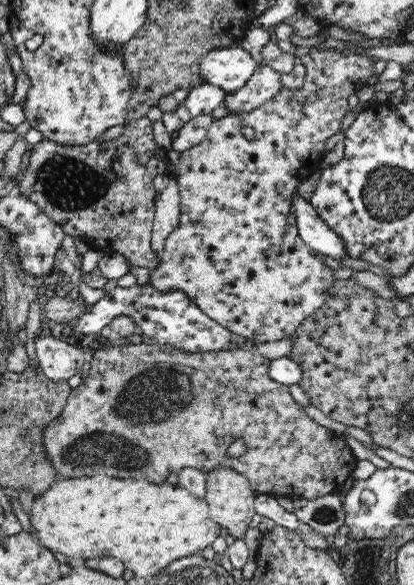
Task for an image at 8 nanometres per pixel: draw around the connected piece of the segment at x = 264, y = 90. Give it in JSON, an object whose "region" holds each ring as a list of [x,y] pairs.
{"region":[[[259,65],[246,86],[228,93],[221,104],[226,108],[227,114],[235,114],[241,120],[243,114],[271,100],[281,87],[281,74],[275,73],[269,66]]]}

